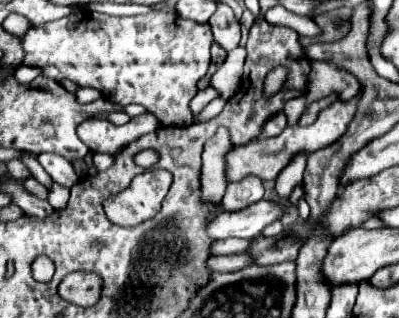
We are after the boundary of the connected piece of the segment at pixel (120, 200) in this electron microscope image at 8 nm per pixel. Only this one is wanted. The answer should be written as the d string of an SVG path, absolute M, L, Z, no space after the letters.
M147 169L137 175L121 195L111 197L105 203L107 217L121 227L135 227L145 219L151 219L159 209L171 187L173 175L169 171Z

